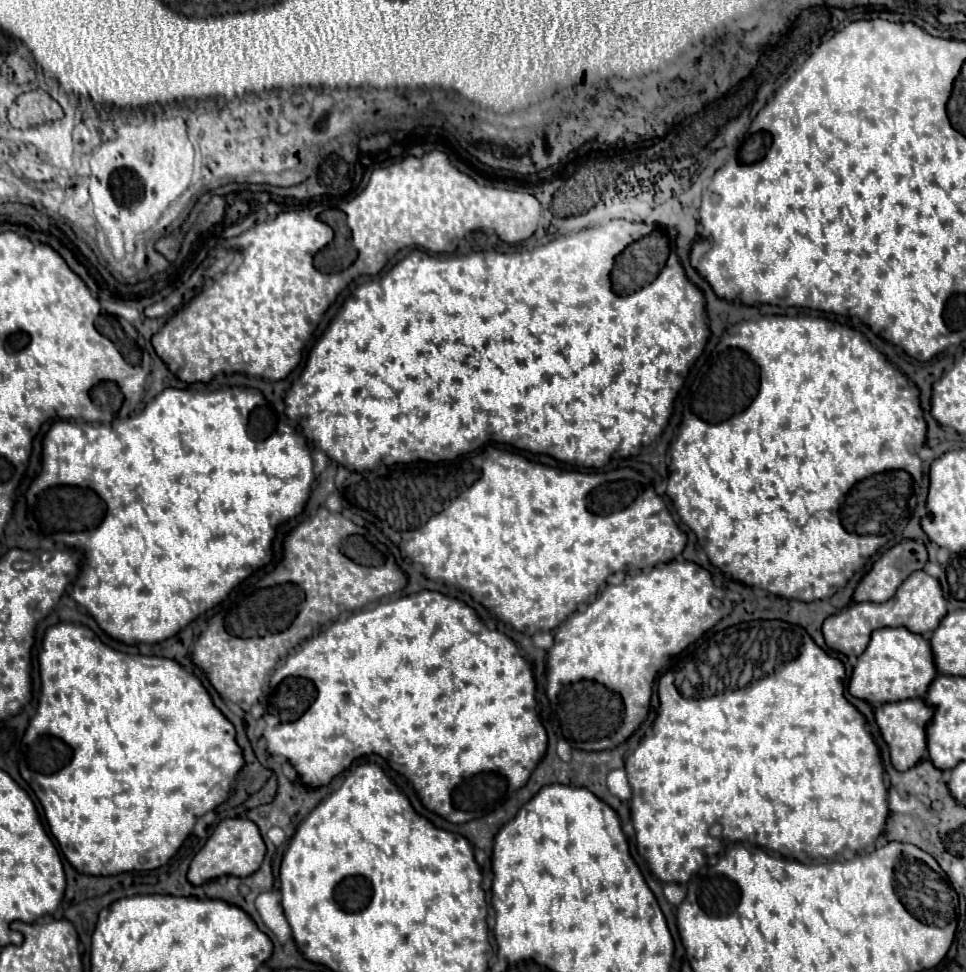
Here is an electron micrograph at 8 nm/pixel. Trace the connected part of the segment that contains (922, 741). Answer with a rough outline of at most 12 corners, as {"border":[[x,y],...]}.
{"border":[[922,699],[884,703],[876,725],[896,771],[926,757]]}

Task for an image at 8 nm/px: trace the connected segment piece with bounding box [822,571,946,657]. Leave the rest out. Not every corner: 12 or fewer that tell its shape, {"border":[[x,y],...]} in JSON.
{"border":[[914,571],[886,603],[852,603],[822,633],[858,657],[870,633],[928,637],[946,615],[938,579]]}

